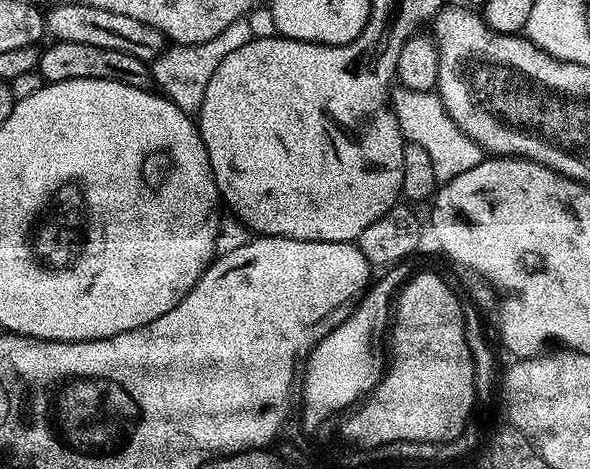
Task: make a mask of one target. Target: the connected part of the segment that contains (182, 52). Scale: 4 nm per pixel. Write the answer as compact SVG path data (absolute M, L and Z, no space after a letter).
M245 19L231 23L231 27L223 27L223 31L215 35L215 39L207 39L198 45L172 44L152 61L152 84L167 100L175 103L175 107L190 115L200 114L203 95L207 95L207 83L211 83L211 75L215 75L219 63L223 63L223 59L227 59L231 51L239 51L239 47L253 40L255 30L248 25L249 23Z

